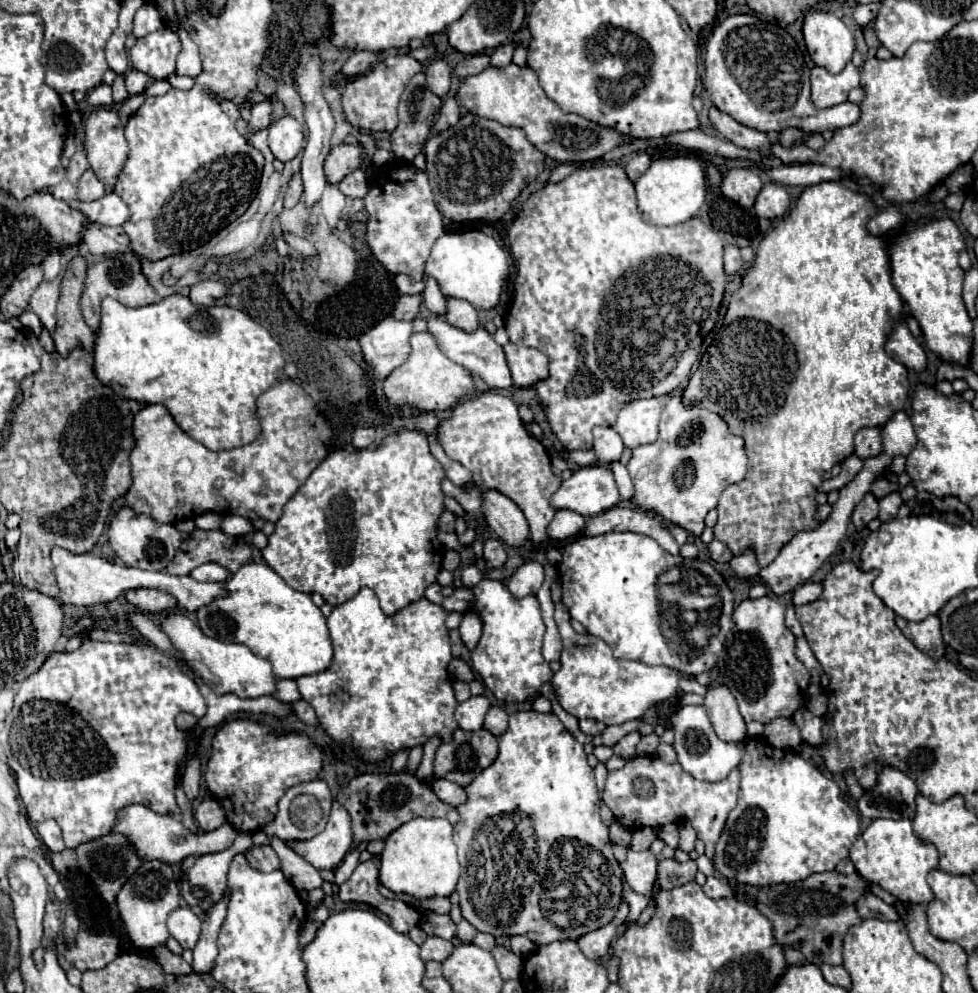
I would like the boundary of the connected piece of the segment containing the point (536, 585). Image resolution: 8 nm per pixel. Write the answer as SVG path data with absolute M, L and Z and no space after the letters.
M525 562L507 580L507 588L515 598L537 594L543 582L543 566L539 562Z

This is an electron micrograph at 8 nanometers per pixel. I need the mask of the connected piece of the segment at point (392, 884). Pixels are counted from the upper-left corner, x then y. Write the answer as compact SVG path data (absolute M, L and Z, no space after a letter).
M413 818L411 822L399 826L399 830L387 836L381 852L381 884L395 894L405 892L415 898L449 896L459 880L457 848L451 834L453 826L445 818Z

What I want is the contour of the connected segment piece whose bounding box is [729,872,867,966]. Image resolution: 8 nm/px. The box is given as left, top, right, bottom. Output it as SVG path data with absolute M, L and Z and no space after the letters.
M837 872L813 874L811 878L795 884L775 884L771 888L741 888L735 882L729 882L733 888L745 892L747 896L757 898L757 908L767 916L775 926L775 938L779 944L797 948L805 954L811 964L833 964L839 966L841 946L845 932L859 924L861 918L855 912L855 900L867 892L865 880L859 874L843 876Z

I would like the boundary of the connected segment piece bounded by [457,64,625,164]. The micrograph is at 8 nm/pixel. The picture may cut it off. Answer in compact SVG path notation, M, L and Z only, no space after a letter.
M509 64L505 68L485 68L475 76L467 76L461 80L461 88L457 92L459 102L473 114L481 118L495 120L503 126L521 128L527 134L527 140L541 150L545 156L561 162L561 164L577 164L591 162L617 146L625 144L625 136L613 128L603 128L591 120L585 120L577 114L565 114L561 108L551 102L543 88L537 82L537 74L531 68L519 68Z

